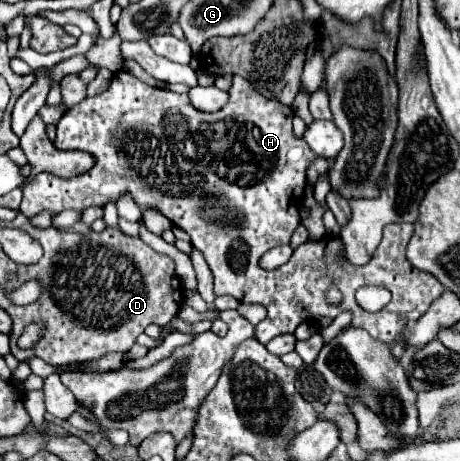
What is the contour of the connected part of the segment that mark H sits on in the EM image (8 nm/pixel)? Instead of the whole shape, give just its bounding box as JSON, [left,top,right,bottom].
[20,73,444,343]

